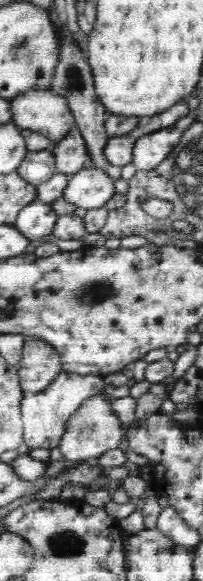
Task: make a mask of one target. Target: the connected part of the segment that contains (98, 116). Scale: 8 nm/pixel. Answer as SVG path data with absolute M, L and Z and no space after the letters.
M54 16L51 17L51 24L53 24L55 28L57 40L57 64L54 65L48 90L52 91L55 95L65 98L69 104L69 108L73 110L73 116L75 116L75 120L77 120L79 133L81 133L85 142L87 142L89 154L91 154L91 160L87 161L87 167L99 167L104 169L113 181L119 181L119 179L121 179L121 169L106 165L102 154L103 146L109 139L104 124L107 112L101 103L98 102L94 90L92 69L88 63L88 53L85 51L86 47L84 46L84 42L80 40L79 35L75 38L71 32L61 30Z

